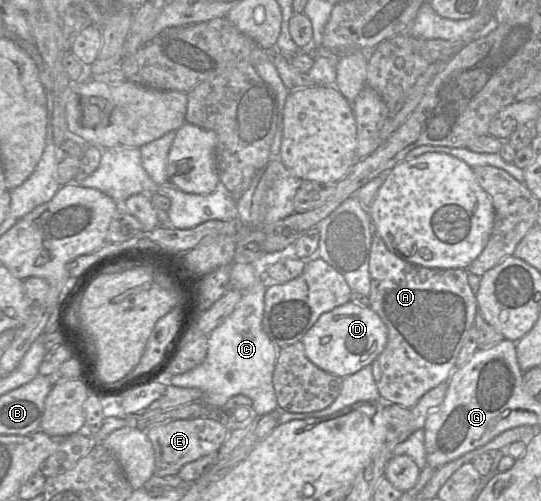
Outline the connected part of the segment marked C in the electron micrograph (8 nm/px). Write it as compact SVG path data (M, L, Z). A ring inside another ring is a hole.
M233 262L231 264L231 269L230 269L230 282L232 285L232 289L235 289L240 292L241 294L241 299L236 305L234 311L214 330L212 331L209 336L208 336L208 352L206 355L205 360L195 367L194 369L183 373L183 374L177 374L172 377L166 378L169 379L169 383L173 386L176 387L184 387L184 388L196 388L199 389L203 392L203 398L201 401L196 401L196 402L203 402L207 406L213 408L213 409L221 409L226 402L233 396L236 395L244 395L252 401L252 411L254 414L258 417L264 416L266 414L270 414L271 412L275 411L277 409L277 399L275 395L275 390L273 387L273 372L274 372L274 367L279 355L279 352L282 348L278 347L276 344L274 344L265 334L262 328L262 319L263 319L263 314L264 314L264 297L265 297L265 291L267 286L269 285L269 282L266 280L266 276L260 275L259 273L256 272L256 270L252 267L251 264L248 263L235 263Z

